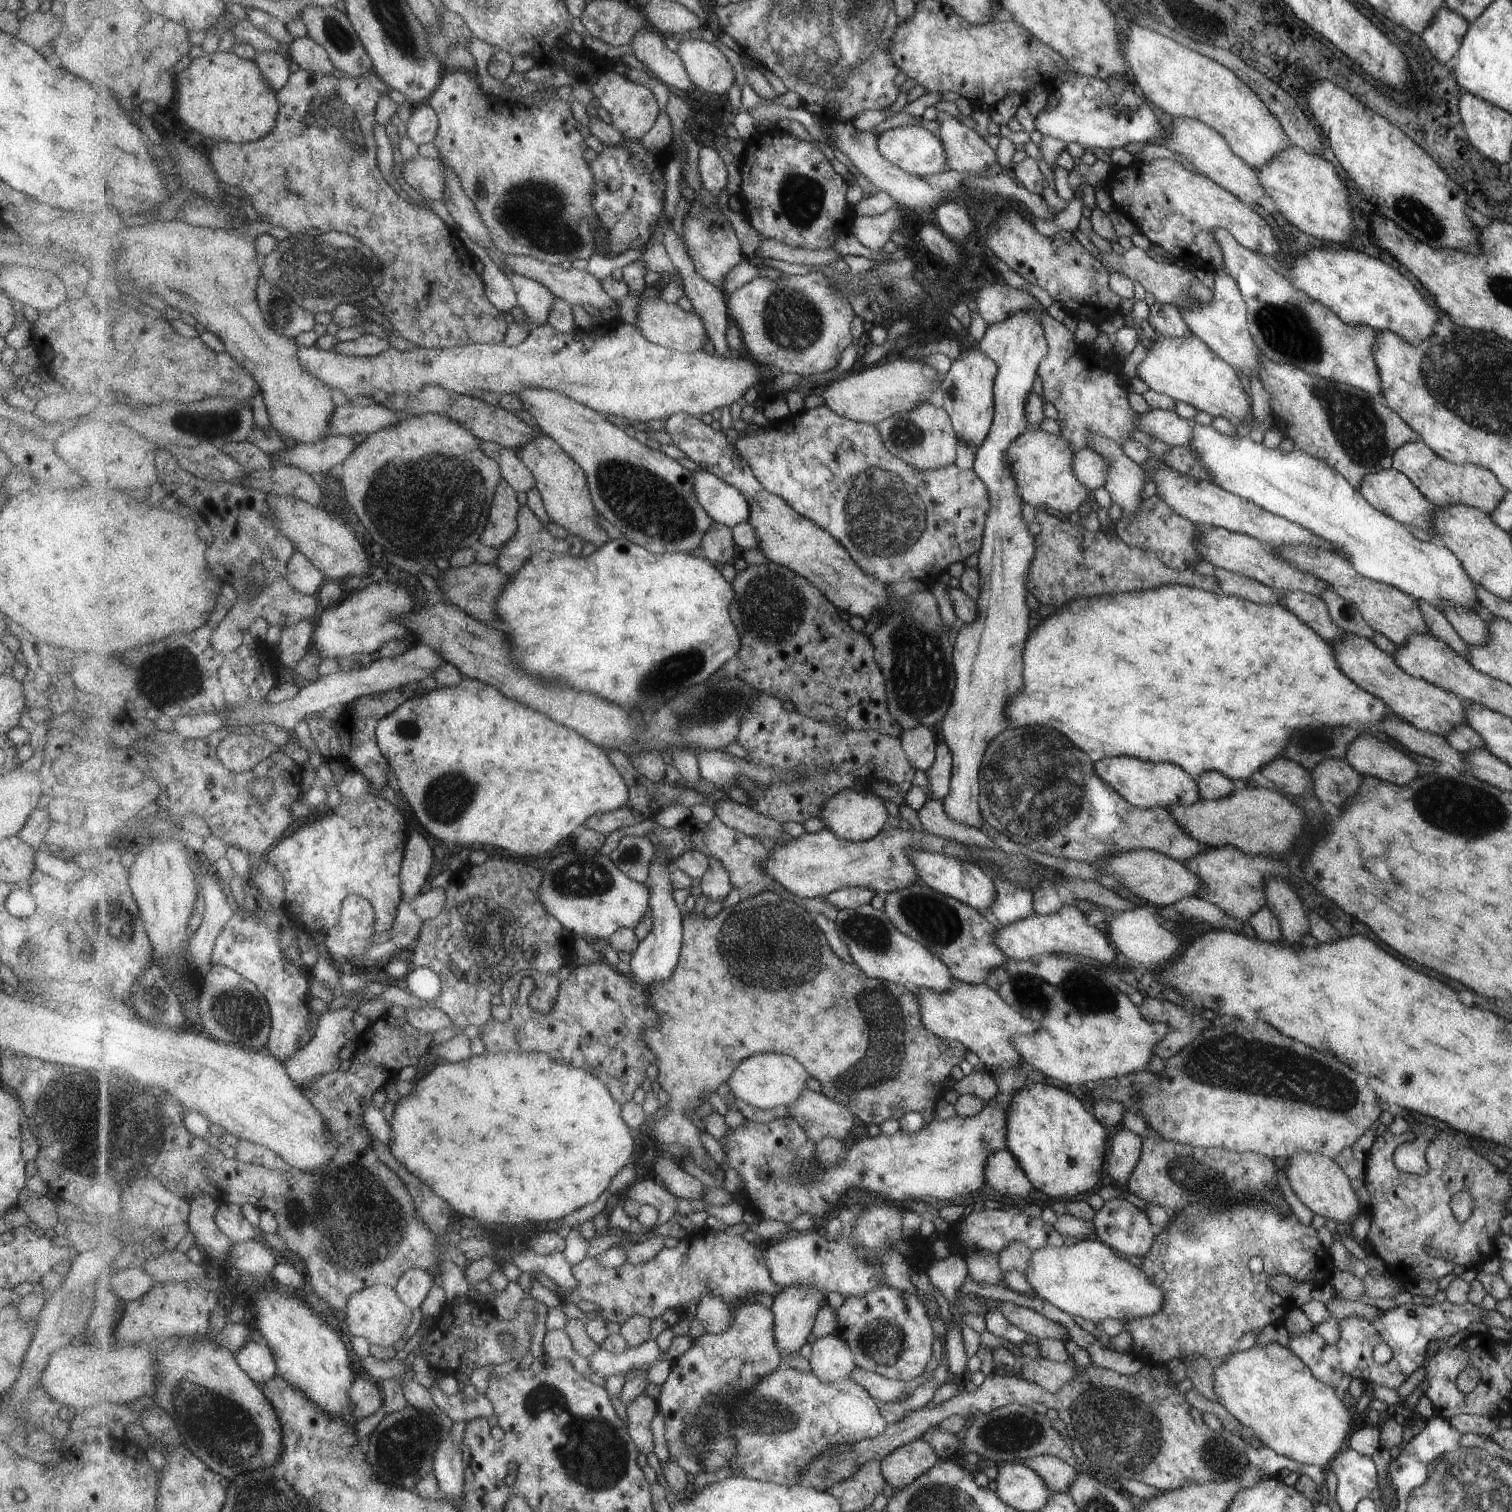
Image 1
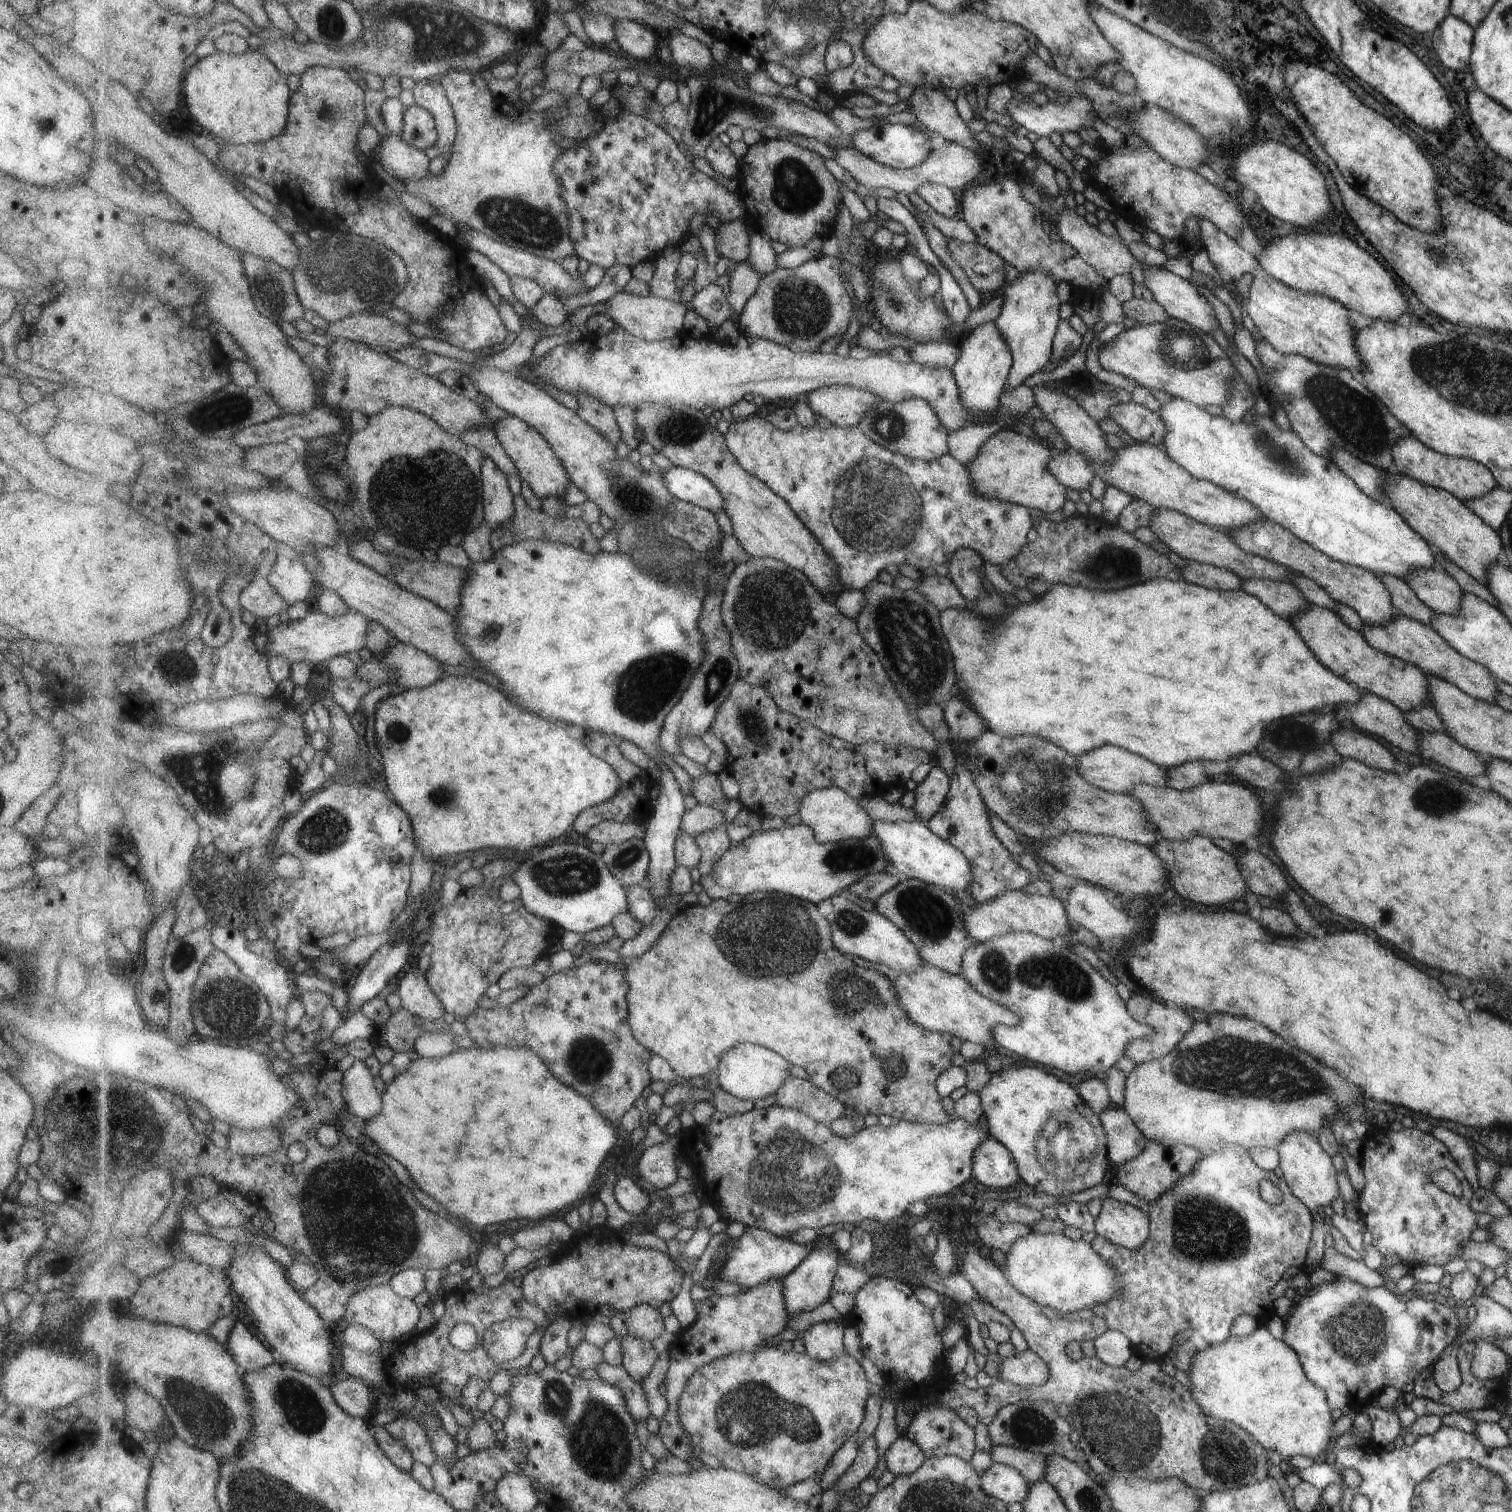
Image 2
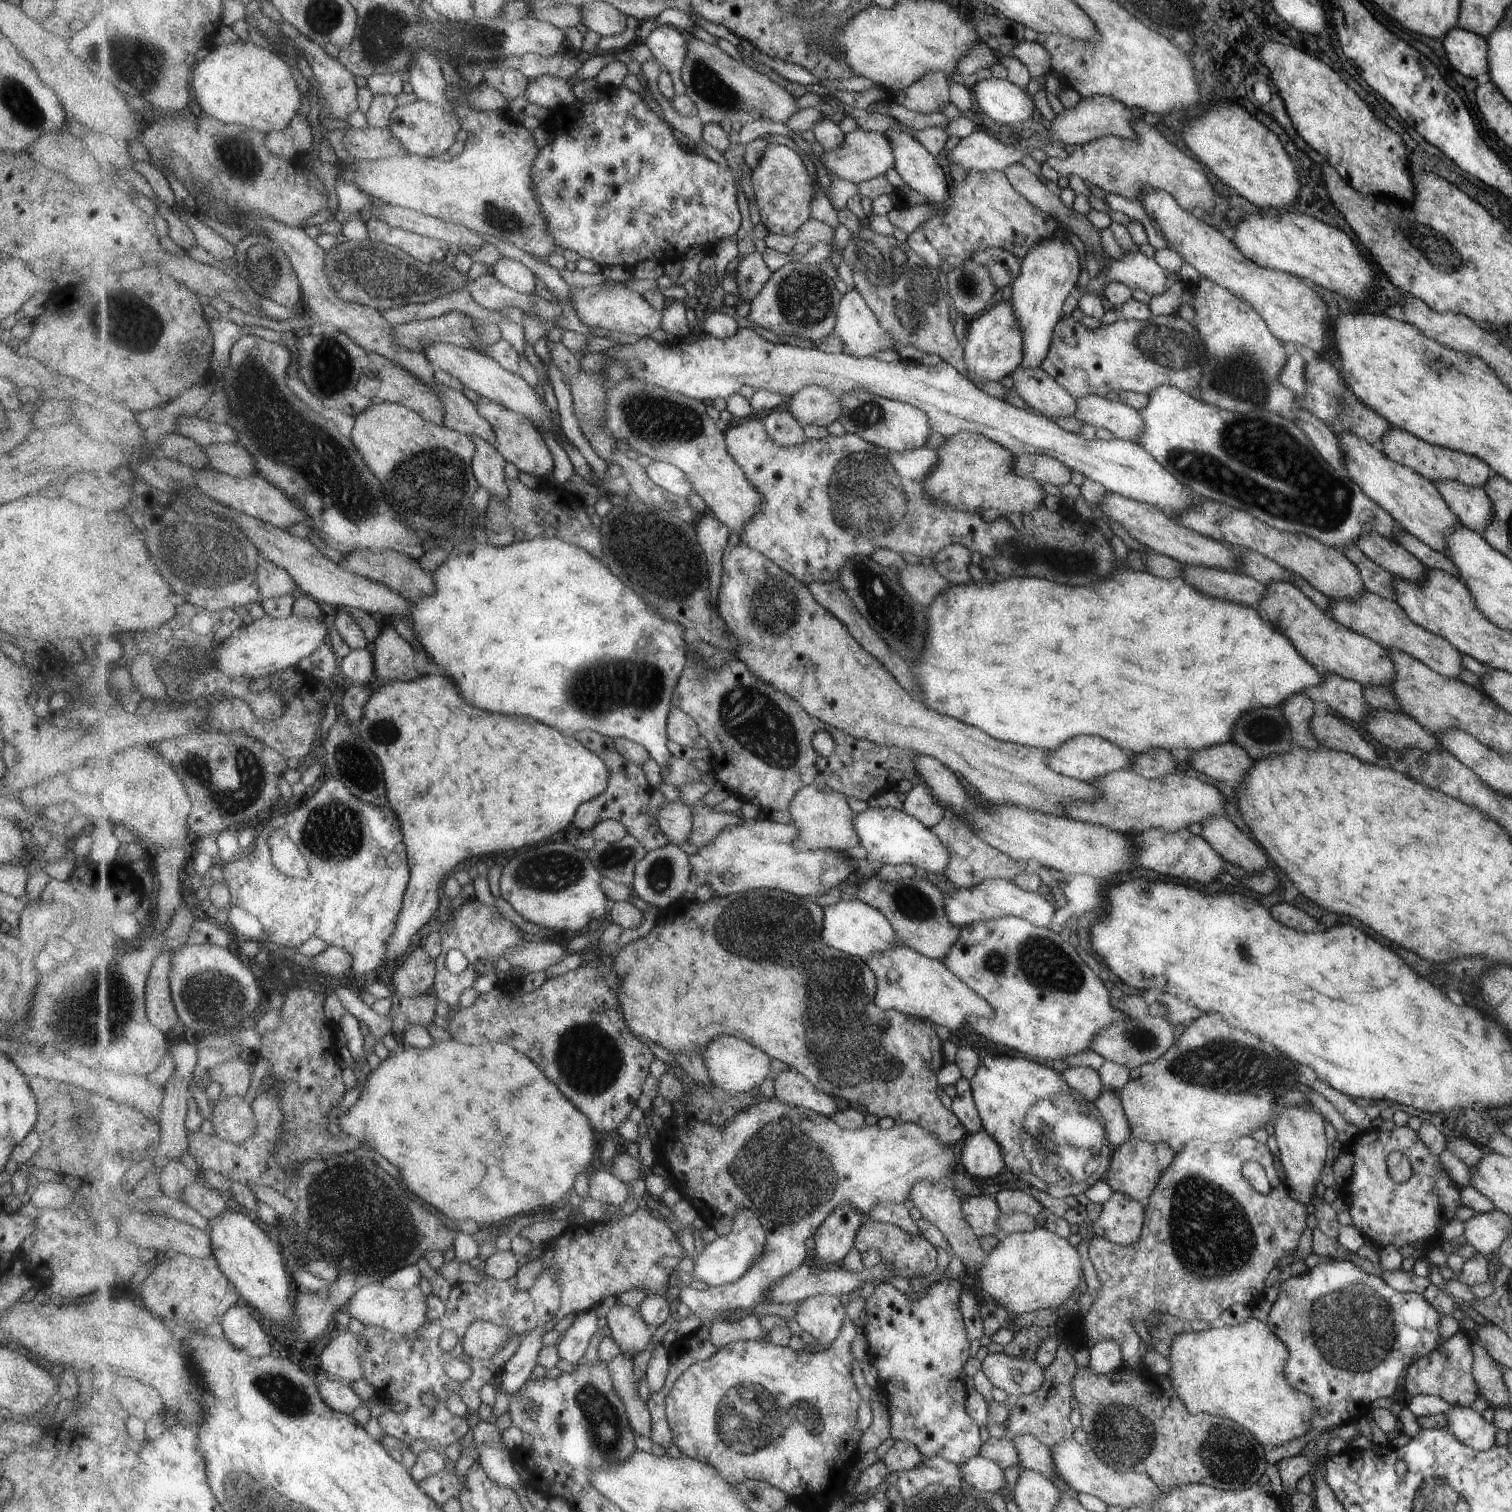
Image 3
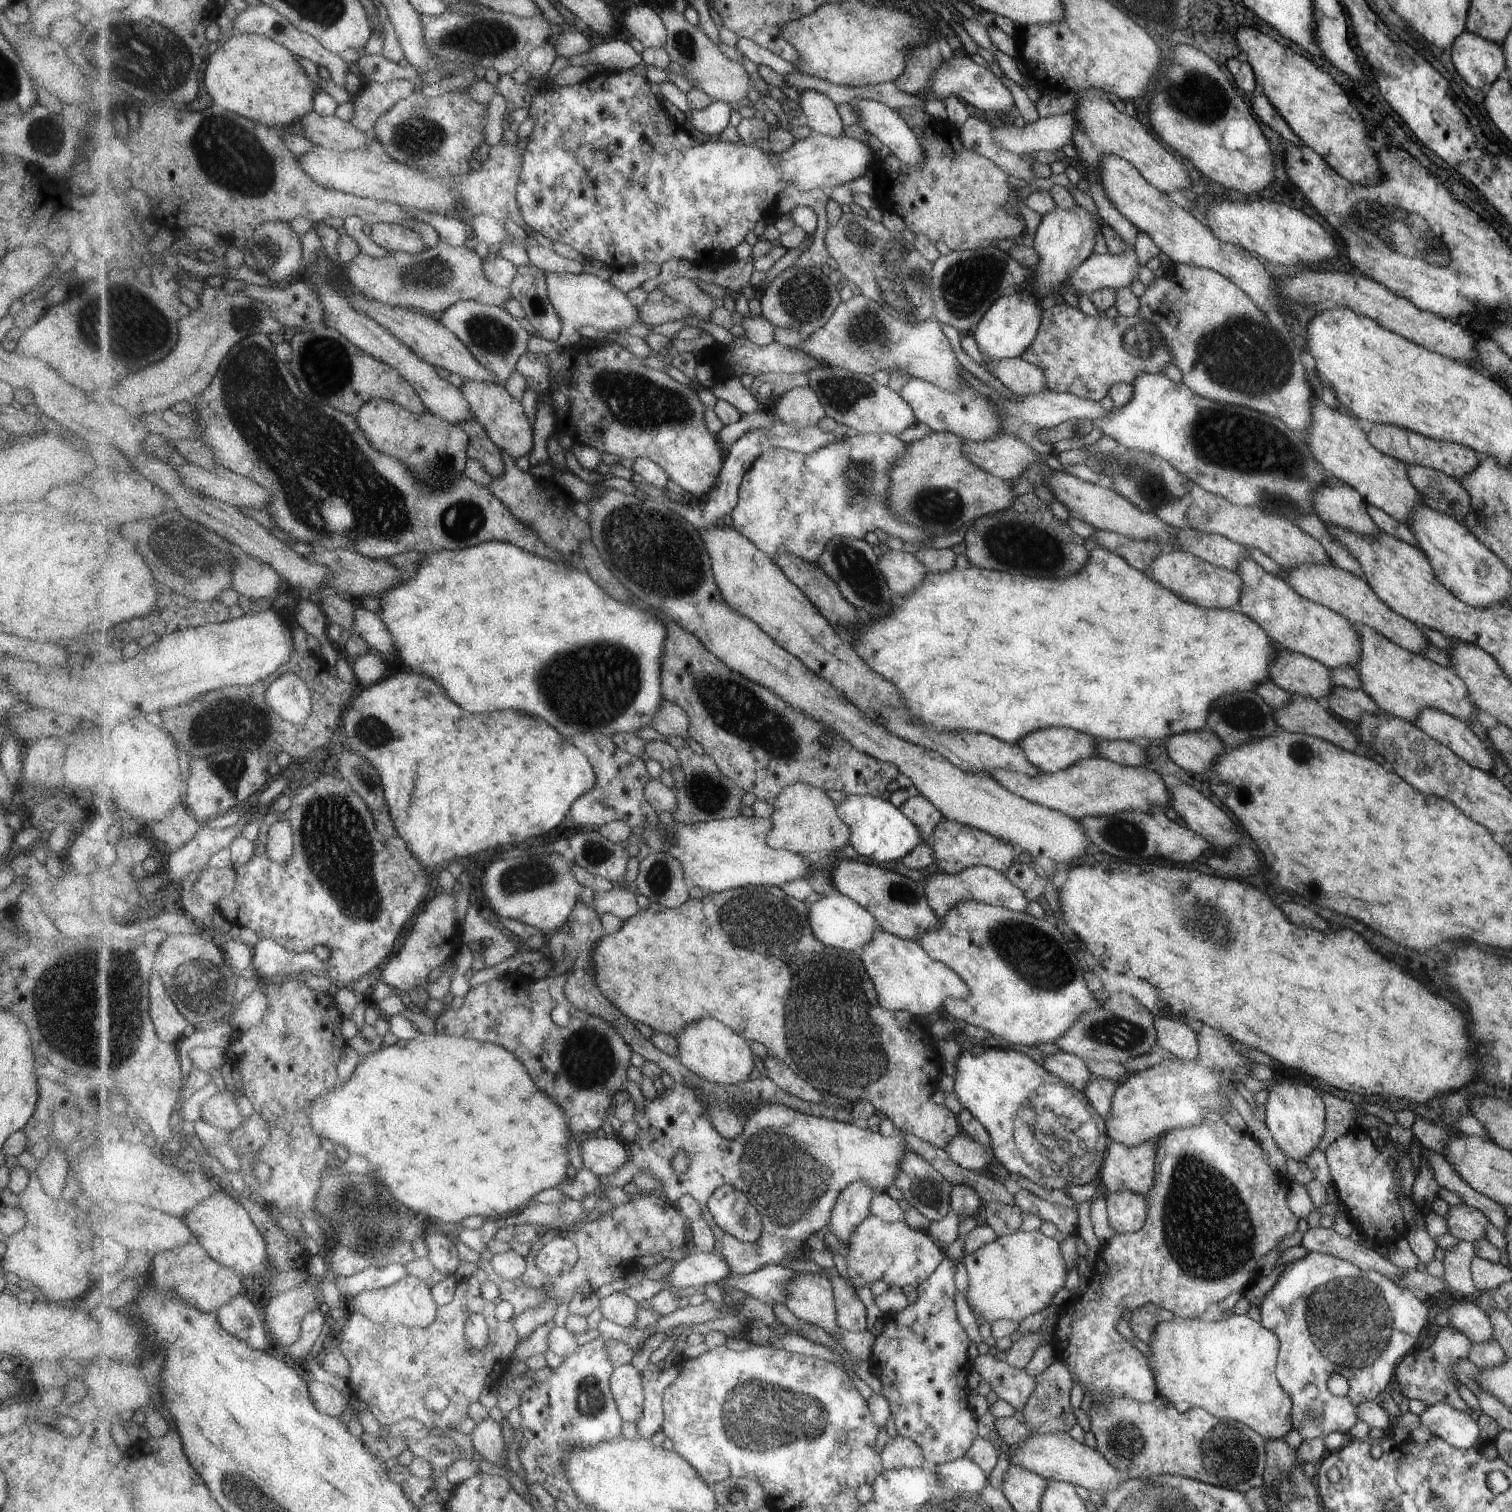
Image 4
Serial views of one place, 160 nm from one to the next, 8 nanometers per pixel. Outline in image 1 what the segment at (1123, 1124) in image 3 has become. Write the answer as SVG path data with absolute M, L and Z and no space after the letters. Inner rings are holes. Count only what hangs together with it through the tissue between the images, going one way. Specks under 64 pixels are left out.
M1122 1128L1111 1137L1111 1146L1107 1155L1107 1172L1117 1182L1124 1184L1142 1154L1142 1136Z

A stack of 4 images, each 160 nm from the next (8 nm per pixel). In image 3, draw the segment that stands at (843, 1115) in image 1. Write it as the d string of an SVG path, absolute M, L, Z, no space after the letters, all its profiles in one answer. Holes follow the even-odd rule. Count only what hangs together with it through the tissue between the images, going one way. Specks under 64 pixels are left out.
M788 1068L774 1073L775 1096L782 1103L835 1117L834 1095L819 1090L803 1073Z

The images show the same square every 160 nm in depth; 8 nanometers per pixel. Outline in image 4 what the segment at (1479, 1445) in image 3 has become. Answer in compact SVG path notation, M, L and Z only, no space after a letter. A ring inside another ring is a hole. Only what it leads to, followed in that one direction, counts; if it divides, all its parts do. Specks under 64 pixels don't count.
M1436 1403L1426 1407L1418 1417L1421 1427L1429 1430L1431 1435L1445 1440L1452 1448L1467 1449L1477 1444L1477 1422L1465 1412L1460 1412L1447 1404Z

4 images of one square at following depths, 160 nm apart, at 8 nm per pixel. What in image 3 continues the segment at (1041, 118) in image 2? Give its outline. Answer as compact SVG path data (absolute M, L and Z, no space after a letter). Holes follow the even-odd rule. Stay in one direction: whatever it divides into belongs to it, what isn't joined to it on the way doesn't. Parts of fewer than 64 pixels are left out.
M989 77L974 82L971 94L991 120L1019 126L1037 114L1033 101L1007 79Z

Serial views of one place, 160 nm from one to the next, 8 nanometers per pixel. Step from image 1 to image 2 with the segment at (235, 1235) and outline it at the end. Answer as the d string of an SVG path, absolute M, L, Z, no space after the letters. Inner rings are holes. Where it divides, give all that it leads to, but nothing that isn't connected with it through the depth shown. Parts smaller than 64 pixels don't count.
M220 1193L213 1195L198 1204L199 1214L210 1224L217 1228L237 1228L243 1226L246 1217L224 1198Z

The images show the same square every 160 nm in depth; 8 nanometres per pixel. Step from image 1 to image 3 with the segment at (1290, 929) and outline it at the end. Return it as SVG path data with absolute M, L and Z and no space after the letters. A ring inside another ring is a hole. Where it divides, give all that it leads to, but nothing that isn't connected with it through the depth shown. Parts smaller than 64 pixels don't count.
M1211 815L1201 824L1200 835L1223 861L1239 866L1247 874L1263 870L1267 864L1261 850L1223 815Z

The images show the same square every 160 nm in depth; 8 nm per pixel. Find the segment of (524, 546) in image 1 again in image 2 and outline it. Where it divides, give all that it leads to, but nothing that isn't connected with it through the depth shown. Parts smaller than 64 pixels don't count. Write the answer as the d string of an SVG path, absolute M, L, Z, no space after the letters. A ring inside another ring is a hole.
M522 495L516 496L515 504L515 516L511 520L505 523L499 523L497 527L493 528L491 544L495 552L500 551L506 546L511 546L529 539L567 543L586 550L592 555L603 552L601 550L601 544L599 544L599 539L595 538L591 531L589 531L590 525L587 525L583 520L566 518L561 512L558 516L553 517L542 510L533 510L529 508L527 500Z

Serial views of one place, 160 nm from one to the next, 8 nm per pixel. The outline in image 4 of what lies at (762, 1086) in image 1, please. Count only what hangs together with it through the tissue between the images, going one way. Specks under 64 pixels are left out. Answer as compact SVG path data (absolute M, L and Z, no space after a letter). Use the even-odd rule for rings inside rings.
M715 1018L691 1024L683 1034L679 1034L678 1040L679 1059L708 1082L725 1086L737 1085L747 1080L755 1068L755 1055L749 1048L749 1042Z

